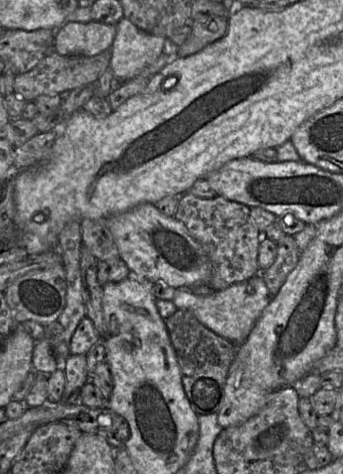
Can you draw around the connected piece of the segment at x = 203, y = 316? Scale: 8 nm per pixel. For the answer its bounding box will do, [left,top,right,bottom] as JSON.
[172,274,270,345]

